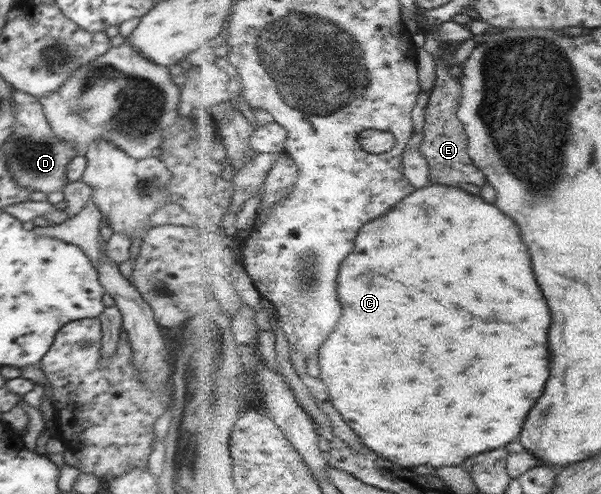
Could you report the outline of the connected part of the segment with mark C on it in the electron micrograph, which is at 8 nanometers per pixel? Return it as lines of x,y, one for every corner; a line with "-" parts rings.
432,183
427,187
417,188
405,200
406,202
394,206
394,210
386,214
386,218
370,222
370,226
362,230
356,244
358,250
354,250
346,266
342,266
340,290
342,290
342,304
346,306
346,318
342,318
338,330
330,335
330,340
326,341
326,344
322,345
320,377
326,382
329,399
342,412
346,422
355,428
363,444
376,450
382,458
390,458
392,462
398,462
400,467
417,467
423,464
439,469
444,466
460,466
472,456
477,457
478,454
508,446
520,439
518,436
522,434
532,408
542,398
546,384
550,380
552,310
538,284
532,266
532,254
520,234
520,226
498,206
488,204
482,196
474,196
462,187
442,183

